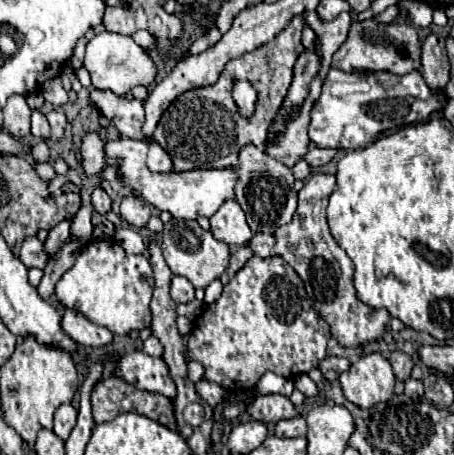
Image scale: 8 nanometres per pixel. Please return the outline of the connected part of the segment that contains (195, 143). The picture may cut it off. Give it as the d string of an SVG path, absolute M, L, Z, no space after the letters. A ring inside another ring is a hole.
M295 16L291 24L283 32L279 32L279 36L275 36L271 42L263 44L255 52L247 52L241 58L231 60L223 68L217 84L207 88L193 88L171 102L169 110L165 110L161 116L153 138L171 156L175 172L195 170L195 168L227 168L231 164L235 166L239 150L243 146L247 144L255 144L257 148L263 146L267 128L275 118L275 112L279 110L279 104L287 94L287 88L291 86L293 66L299 54L303 52L303 44L301 44L303 26L305 22L299 16ZM237 80L249 80L257 90L259 102L250 118L241 116L231 96L233 84ZM213 128L217 136L213 136Z

